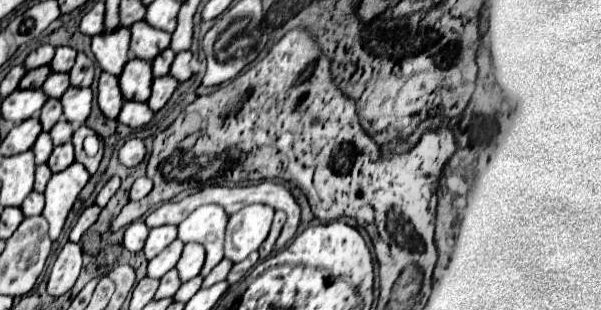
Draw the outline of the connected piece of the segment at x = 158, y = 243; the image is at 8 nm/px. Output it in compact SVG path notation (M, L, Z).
M163 225L163 227L155 227L149 231L147 241L143 245L143 253L145 259L153 259L159 251L165 249L165 245L169 245L173 239L177 237L177 227L175 225Z

